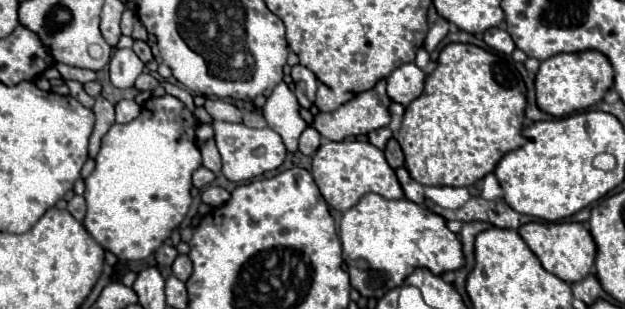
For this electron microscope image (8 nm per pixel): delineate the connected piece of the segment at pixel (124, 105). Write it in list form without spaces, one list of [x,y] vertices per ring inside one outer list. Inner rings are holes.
[[[119,100],[115,104],[115,118],[117,122],[131,122],[133,118],[137,118],[141,112],[141,106],[135,104],[133,100]]]

